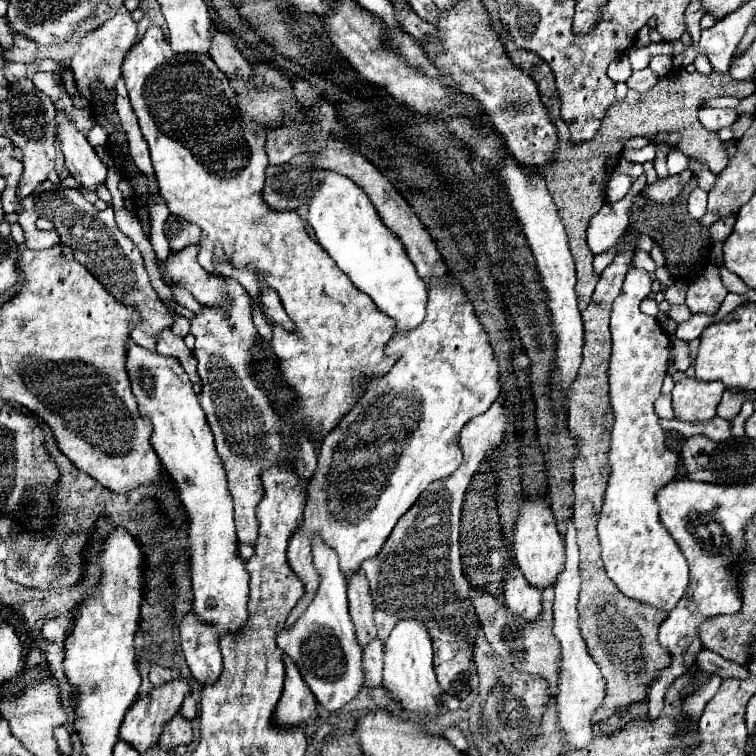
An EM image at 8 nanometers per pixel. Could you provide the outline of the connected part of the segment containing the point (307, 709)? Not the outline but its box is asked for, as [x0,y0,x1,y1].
[274,657,316,727]

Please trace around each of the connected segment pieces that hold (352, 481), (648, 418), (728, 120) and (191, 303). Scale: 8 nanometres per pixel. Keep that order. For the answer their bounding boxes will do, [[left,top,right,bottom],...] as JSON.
[[286,279,500,621],[598,269,688,613],[698,109,738,131],[168,285,204,314]]

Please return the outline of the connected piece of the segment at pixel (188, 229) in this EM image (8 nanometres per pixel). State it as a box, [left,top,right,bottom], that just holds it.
[164,215,200,253]

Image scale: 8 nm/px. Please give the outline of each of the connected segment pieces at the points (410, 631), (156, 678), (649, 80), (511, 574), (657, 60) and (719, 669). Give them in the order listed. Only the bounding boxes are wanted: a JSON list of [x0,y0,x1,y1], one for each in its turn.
[[384,619,440,713],[150,665,176,685],[626,69,656,93],[504,565,540,621],[650,55,672,79],[696,649,748,679]]

